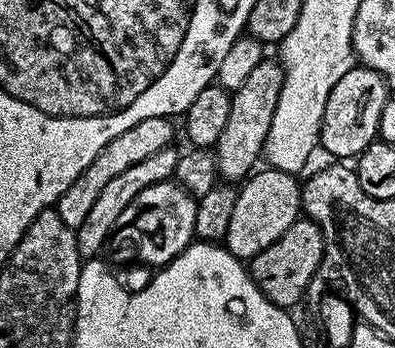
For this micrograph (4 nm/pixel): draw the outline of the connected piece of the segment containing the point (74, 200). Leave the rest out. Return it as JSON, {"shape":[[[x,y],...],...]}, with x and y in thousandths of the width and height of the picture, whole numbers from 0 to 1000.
{"shape":[[[425,336],[354,342],[354,353],[344,353],[344,365],[324,365],[324,376],[294,388],[294,399],[284,399],[284,411],[263,420],[253,445],[243,445],[243,457],[233,457],[233,468],[223,468],[223,480],[213,480],[213,491],[203,491],[203,503],[192,503],[182,537],[172,537],[172,549],[162,549],[162,560],[152,560],[142,592],[152,629],[162,629],[162,641],[172,641],[177,658],[195,664],[203,641],[213,641],[215,624],[223,621],[233,583],[243,583],[253,549],[263,549],[263,534],[281,514],[294,514],[294,503],[324,491],[324,480],[337,480],[362,457],[395,445],[395,434],[410,434],[443,402],[438,397],[441,356],[443,351]]]}

